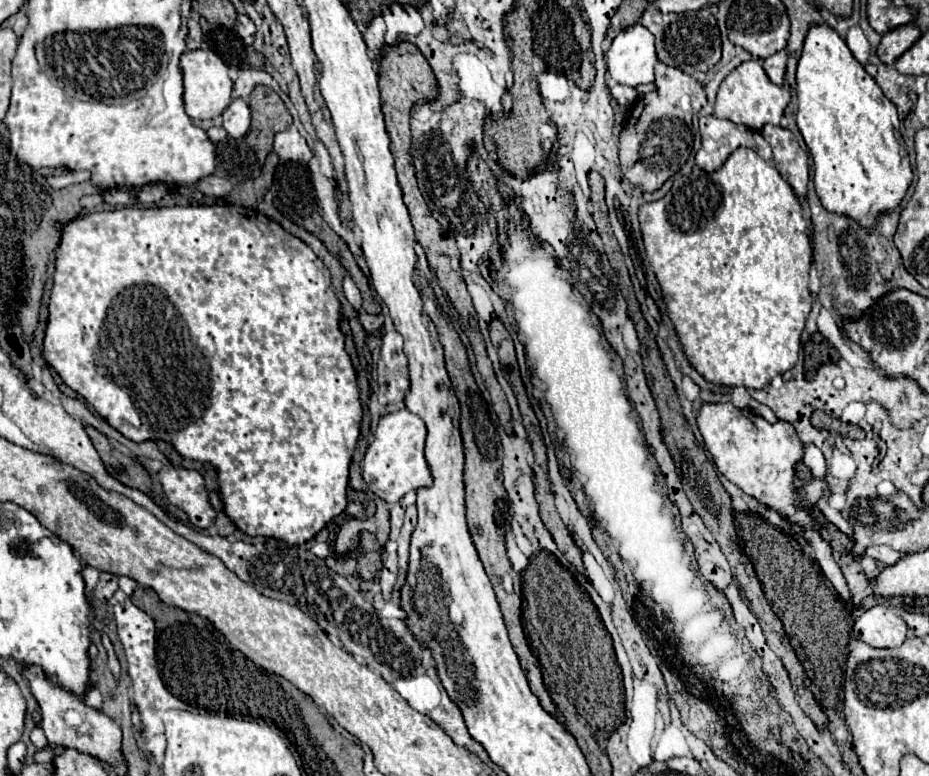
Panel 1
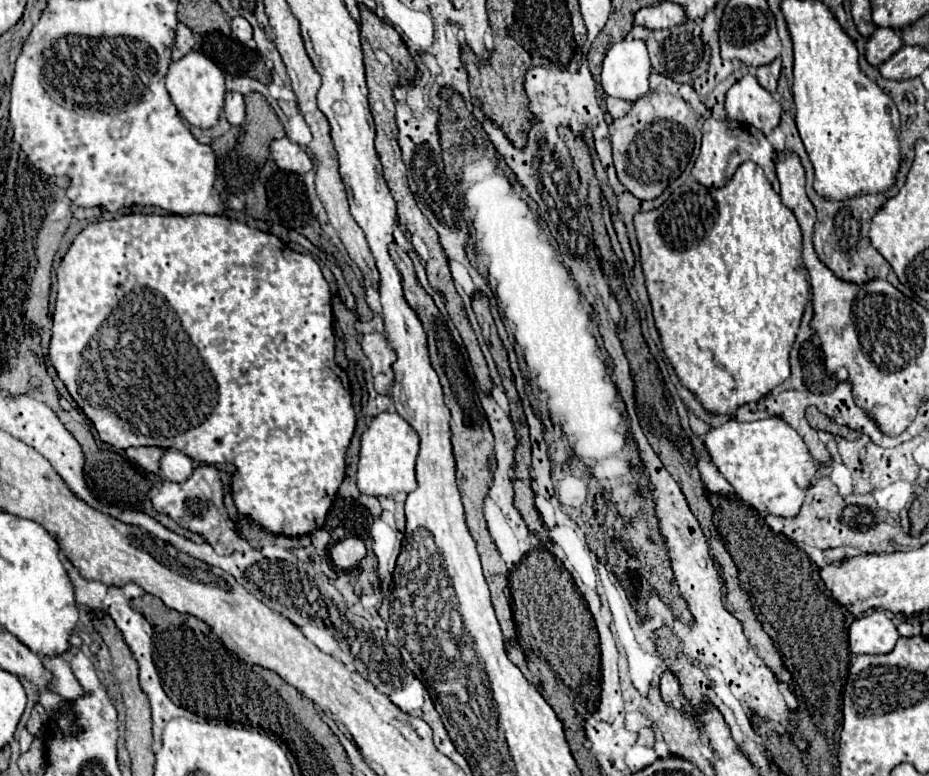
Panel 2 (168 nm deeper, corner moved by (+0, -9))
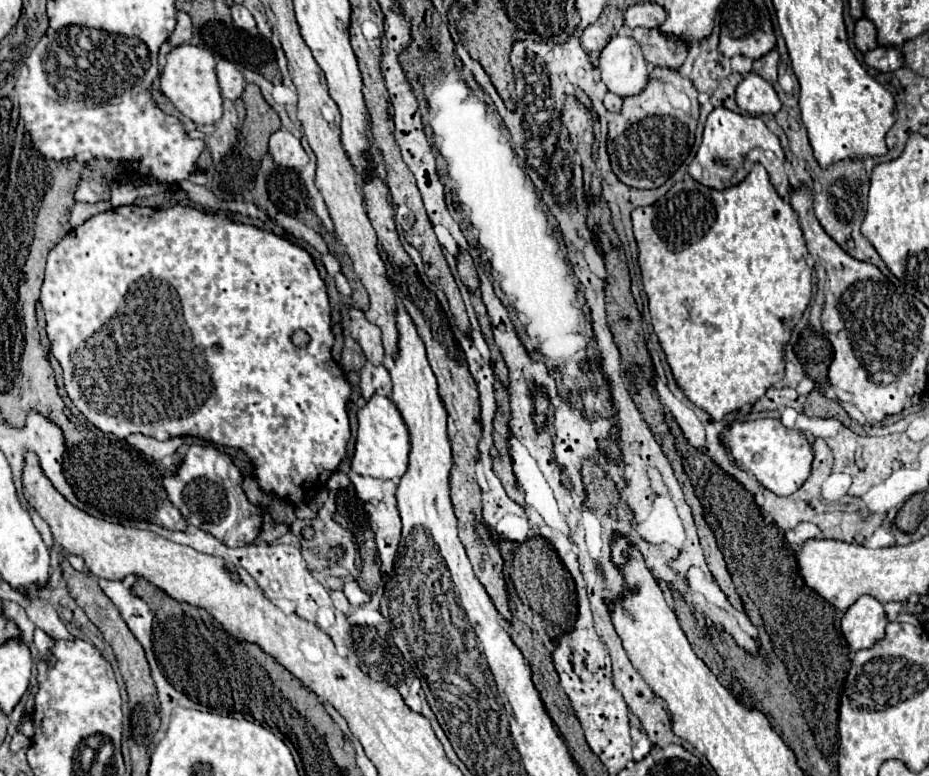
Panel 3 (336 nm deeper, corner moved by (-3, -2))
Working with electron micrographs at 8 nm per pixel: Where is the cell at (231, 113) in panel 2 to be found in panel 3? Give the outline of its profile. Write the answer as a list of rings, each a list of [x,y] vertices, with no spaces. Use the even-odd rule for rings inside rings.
[[[219,59],[217,65],[215,65],[215,73],[217,73],[217,79],[219,79],[221,95],[225,99],[235,101],[237,97],[241,97],[243,87],[245,87],[245,79],[243,79],[237,65],[233,65],[233,63],[225,61],[225,59]]]

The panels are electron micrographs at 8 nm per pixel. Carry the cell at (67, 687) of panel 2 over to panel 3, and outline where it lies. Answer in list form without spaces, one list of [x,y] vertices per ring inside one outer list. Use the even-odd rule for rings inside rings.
[[[37,627],[37,629],[35,629],[35,647],[39,649],[39,653],[41,653],[43,657],[49,657],[49,659],[53,661],[53,657],[51,657],[51,645],[53,645],[53,643],[51,643],[49,635]]]

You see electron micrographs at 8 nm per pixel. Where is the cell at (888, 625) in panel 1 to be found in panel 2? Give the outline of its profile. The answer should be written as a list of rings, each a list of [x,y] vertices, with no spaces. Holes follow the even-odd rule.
[[[884,610],[854,620],[848,632],[852,654],[888,654],[898,638],[900,634]]]

